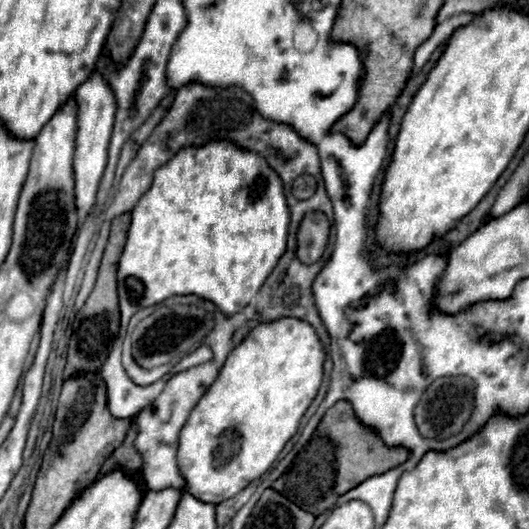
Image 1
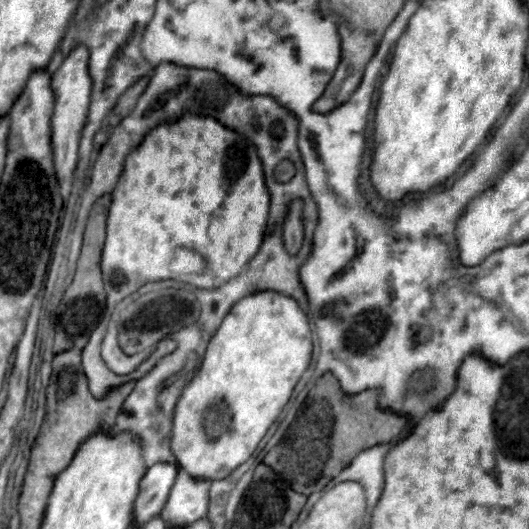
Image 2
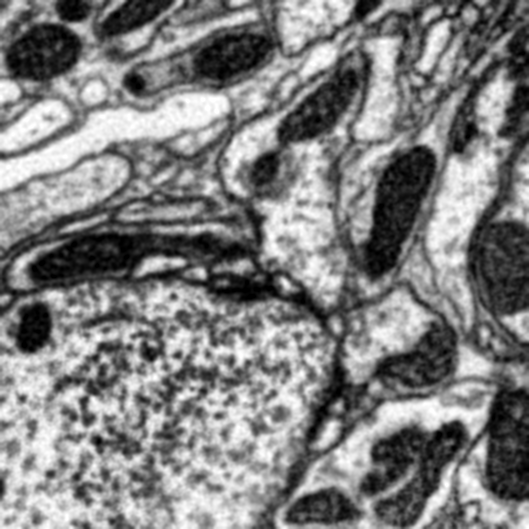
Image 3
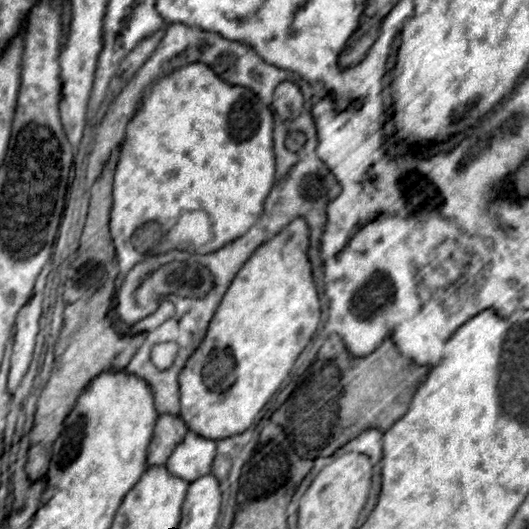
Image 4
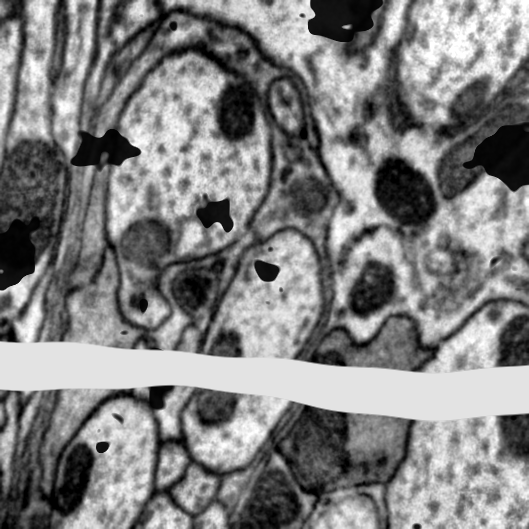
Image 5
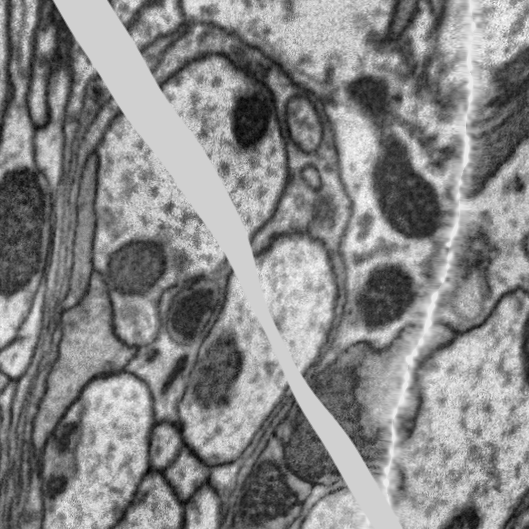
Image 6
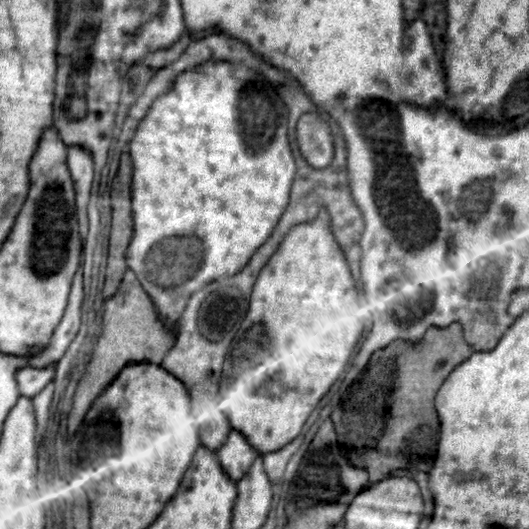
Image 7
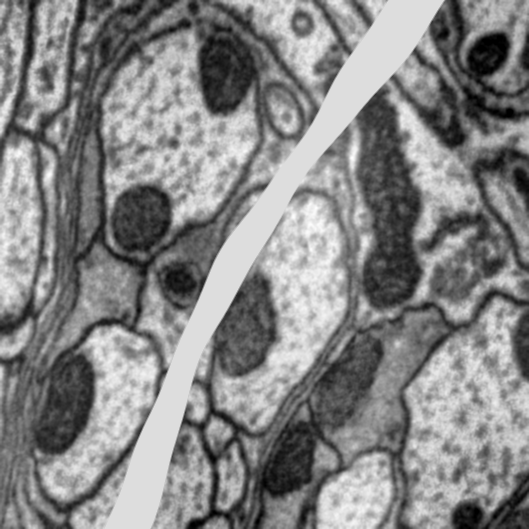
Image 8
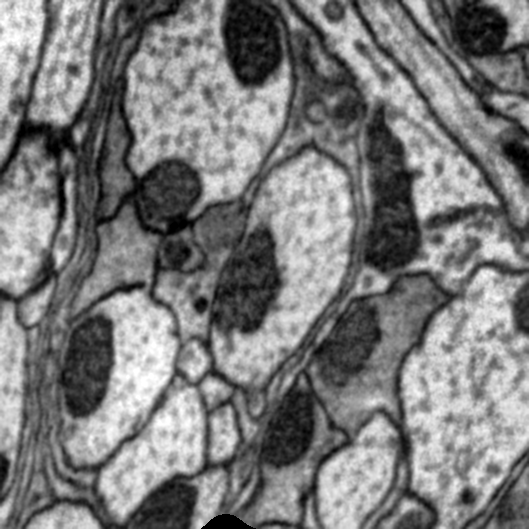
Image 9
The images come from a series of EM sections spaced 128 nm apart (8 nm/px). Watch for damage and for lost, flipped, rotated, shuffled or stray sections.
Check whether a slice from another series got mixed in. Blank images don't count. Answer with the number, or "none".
3

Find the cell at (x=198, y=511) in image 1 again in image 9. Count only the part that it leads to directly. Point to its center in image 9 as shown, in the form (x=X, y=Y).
(x=216, y=390)

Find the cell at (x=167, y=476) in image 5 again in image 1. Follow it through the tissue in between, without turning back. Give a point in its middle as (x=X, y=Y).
(x=151, y=523)

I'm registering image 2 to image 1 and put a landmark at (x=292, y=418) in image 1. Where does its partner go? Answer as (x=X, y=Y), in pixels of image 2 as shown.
(x=276, y=406)

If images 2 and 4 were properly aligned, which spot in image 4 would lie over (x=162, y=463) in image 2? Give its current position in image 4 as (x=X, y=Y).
(x=163, y=434)

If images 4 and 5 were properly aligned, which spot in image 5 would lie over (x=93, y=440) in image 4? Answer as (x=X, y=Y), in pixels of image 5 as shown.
(x=92, y=487)

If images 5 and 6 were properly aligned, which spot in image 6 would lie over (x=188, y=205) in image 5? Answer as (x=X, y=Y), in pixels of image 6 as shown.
(x=175, y=237)

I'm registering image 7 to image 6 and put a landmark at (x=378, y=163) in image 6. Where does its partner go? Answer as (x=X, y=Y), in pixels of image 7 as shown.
(x=385, y=185)

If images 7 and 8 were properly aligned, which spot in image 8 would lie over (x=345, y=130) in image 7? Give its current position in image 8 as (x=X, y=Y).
(x=310, y=101)

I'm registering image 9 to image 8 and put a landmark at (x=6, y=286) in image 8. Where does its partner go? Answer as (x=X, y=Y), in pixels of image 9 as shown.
(x=22, y=261)

